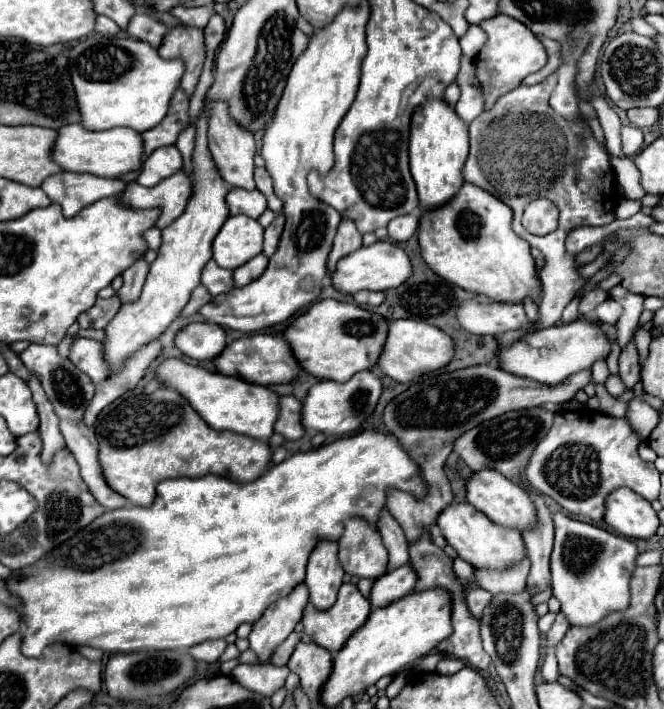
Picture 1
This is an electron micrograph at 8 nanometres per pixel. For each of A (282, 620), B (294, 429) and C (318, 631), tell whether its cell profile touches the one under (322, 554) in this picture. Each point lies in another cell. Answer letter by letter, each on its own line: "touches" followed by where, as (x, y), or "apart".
A: touches (307, 591)
B: apart
C: touches (331, 605)

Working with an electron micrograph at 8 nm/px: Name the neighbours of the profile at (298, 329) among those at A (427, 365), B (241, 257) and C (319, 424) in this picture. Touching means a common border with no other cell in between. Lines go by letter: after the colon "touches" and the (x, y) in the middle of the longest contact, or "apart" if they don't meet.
A: touches (382, 344)
B: apart
C: touches (350, 378)

